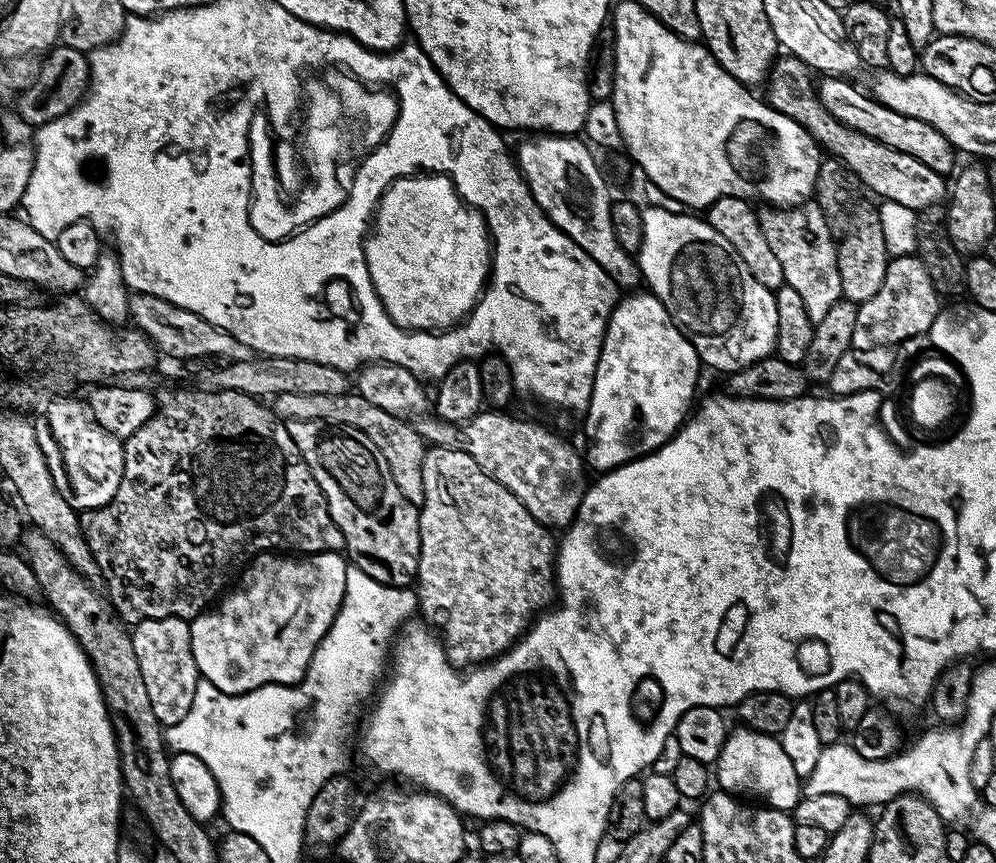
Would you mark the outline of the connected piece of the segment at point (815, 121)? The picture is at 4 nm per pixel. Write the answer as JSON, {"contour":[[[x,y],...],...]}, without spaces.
{"contour":[[[789,54],[781,55],[773,63],[766,81],[768,107],[778,110],[786,118],[794,118],[794,122],[801,124],[829,157],[842,161],[847,168],[854,170],[861,185],[867,190],[869,188],[881,201],[896,202],[917,214],[945,203],[950,191],[945,173],[930,170],[930,166],[918,162],[918,158],[910,158],[910,154],[902,154],[902,150],[894,150],[838,122],[838,118],[834,118],[834,114],[822,106],[817,85],[814,80],[812,84],[812,78],[813,73],[799,58]]]}

